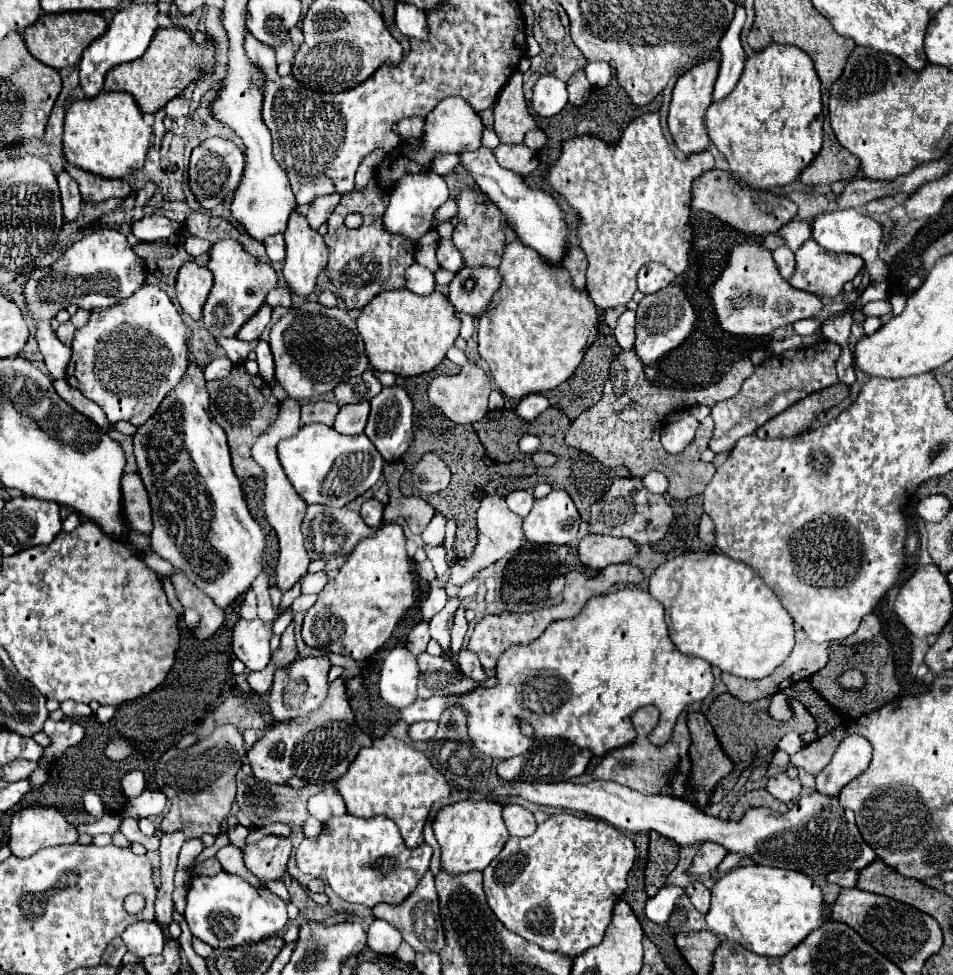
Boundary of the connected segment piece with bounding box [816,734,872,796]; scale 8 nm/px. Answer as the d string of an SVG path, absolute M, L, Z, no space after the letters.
M850 734L842 740L830 764L816 776L816 790L838 796L844 784L862 774L872 760L872 746L864 736Z

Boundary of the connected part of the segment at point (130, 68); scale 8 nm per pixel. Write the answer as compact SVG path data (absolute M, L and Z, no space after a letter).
M158 28L152 44L140 56L140 60L132 60L128 64L118 64L106 74L104 90L108 92L130 92L142 112L158 112L172 98L176 98L190 82L200 78L202 72L210 72L214 68L214 46L208 40L204 46L196 46L192 36L182 28Z

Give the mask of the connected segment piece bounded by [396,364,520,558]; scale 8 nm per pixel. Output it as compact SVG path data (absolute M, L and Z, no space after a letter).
M444 364L434 368L428 374L422 376L414 376L414 378L396 378L396 384L400 388L404 388L408 392L408 396L414 402L414 444L412 448L402 456L402 462L406 464L408 470L412 470L412 464L418 464L418 460L426 454L426 452L434 452L438 454L446 466L452 472L452 480L448 484L446 490L436 492L436 494L424 494L424 500L428 504L432 504L432 508L438 508L440 512L444 512L446 516L454 518L458 530L456 530L456 540L454 540L454 550L458 558L468 558L478 542L478 534L476 534L476 510L480 506L482 496L486 494L500 494L500 496L508 496L502 494L502 486L506 490L506 486L520 486L520 462L510 462L510 464L498 464L494 460L490 460L484 452L484 446L478 438L478 434L474 432L474 428L470 424L454 424L452 420L448 420L440 408L432 406L426 394L428 382L434 378L434 374L440 374L444 370Z

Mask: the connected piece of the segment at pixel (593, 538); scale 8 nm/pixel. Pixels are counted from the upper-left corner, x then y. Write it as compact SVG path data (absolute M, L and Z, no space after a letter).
M588 534L580 540L578 554L582 554L582 562L590 568L606 568L610 564L628 562L632 556L640 552L640 546L630 538L614 538L606 534Z

